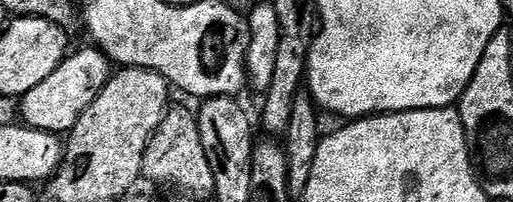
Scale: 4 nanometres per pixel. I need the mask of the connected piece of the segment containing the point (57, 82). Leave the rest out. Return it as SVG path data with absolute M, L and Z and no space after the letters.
M96 46L88 47L79 49L74 56L73 53L66 55L61 65L51 73L51 78L39 82L39 86L27 90L27 94L20 97L20 119L24 127L58 134L72 132L75 122L83 118L83 110L87 110L87 106L91 106L91 102L99 98L111 75L109 57Z

